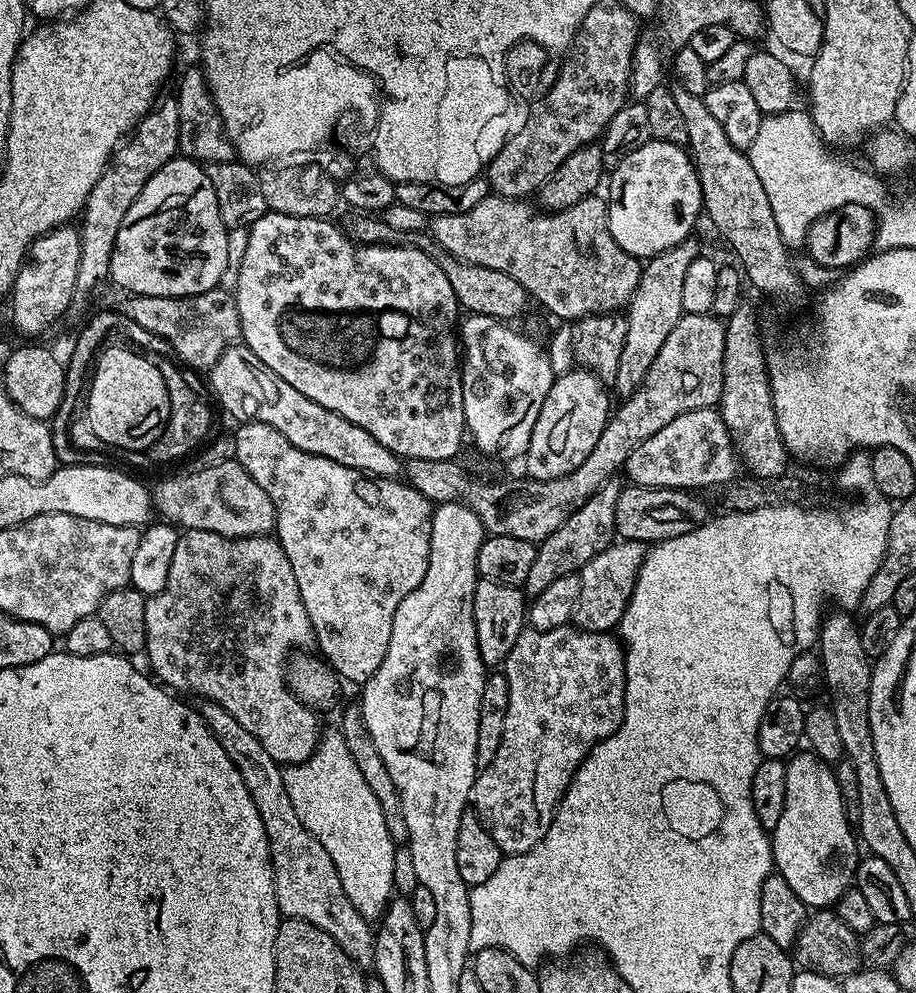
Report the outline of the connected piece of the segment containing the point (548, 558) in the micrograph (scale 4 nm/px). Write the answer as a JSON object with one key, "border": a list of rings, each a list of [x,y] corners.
{"border":[[[619,479],[606,482],[606,486],[602,486],[602,490],[598,490],[598,494],[594,494],[594,498],[586,502],[586,506],[574,510],[574,514],[570,514],[570,518],[566,518],[566,522],[562,522],[562,526],[558,526],[558,530],[550,534],[550,538],[540,541],[534,566],[530,566],[530,574],[526,574],[522,585],[523,591],[529,597],[542,594],[542,590],[546,590],[546,586],[550,586],[550,582],[558,578],[579,573],[580,568],[590,562],[590,558],[602,554],[602,550],[612,545],[616,536],[614,506],[618,506],[621,487]]]}

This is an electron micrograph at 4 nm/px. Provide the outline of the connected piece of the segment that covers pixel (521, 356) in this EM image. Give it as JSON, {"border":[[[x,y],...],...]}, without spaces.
{"border":[[[469,315],[459,325],[458,339],[462,345],[462,404],[467,435],[496,460],[523,457],[528,451],[538,410],[550,394],[554,379],[550,358],[528,336],[515,332],[507,323],[489,316]]]}

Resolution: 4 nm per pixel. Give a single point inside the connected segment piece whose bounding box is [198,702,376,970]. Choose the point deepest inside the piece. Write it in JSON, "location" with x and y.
{"location":[307,887]}

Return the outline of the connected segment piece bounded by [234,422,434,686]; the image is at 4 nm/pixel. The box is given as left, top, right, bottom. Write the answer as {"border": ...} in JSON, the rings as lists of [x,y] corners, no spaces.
{"border":[[[244,422],[237,428],[240,429],[235,429],[234,432],[237,442],[235,461],[243,466],[246,474],[250,474],[250,478],[254,478],[254,482],[258,482],[258,486],[262,486],[262,490],[266,490],[266,494],[274,506],[276,511],[274,535],[279,540],[282,550],[286,550],[286,558],[290,558],[294,579],[298,581],[298,594],[302,594],[302,606],[306,606],[306,614],[310,618],[315,647],[317,649],[320,647],[321,653],[319,652],[319,655],[323,657],[328,667],[336,673],[341,681],[353,680],[356,686],[363,686],[375,674],[378,666],[382,666],[382,662],[386,658],[386,650],[390,646],[390,630],[394,622],[394,614],[398,610],[402,598],[406,598],[406,594],[414,591],[418,582],[422,582],[422,578],[426,578],[428,559],[430,558],[430,526],[432,525],[434,505],[419,490],[403,479],[369,476],[350,466],[330,462],[330,458],[325,456],[310,454],[306,450],[298,450],[298,446],[286,442],[286,438],[282,438],[282,434],[278,434],[278,430],[274,430],[274,426]]]}

